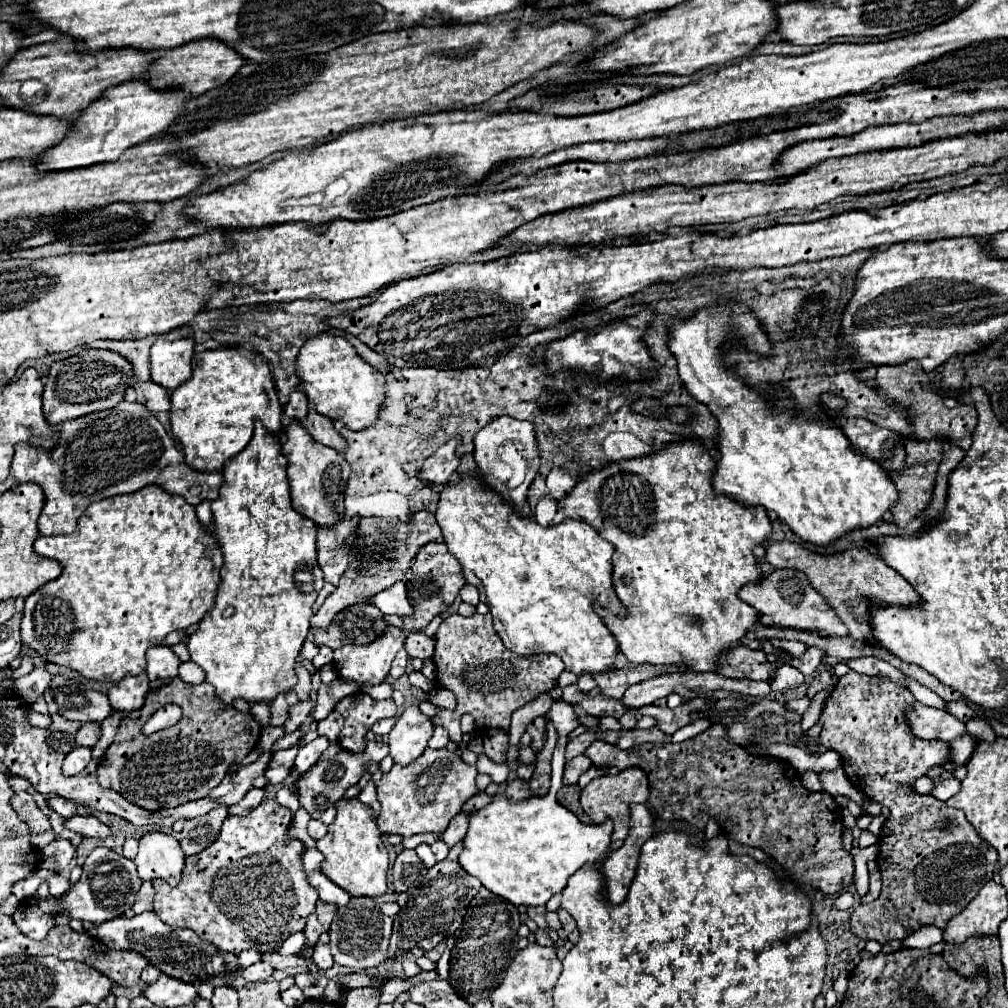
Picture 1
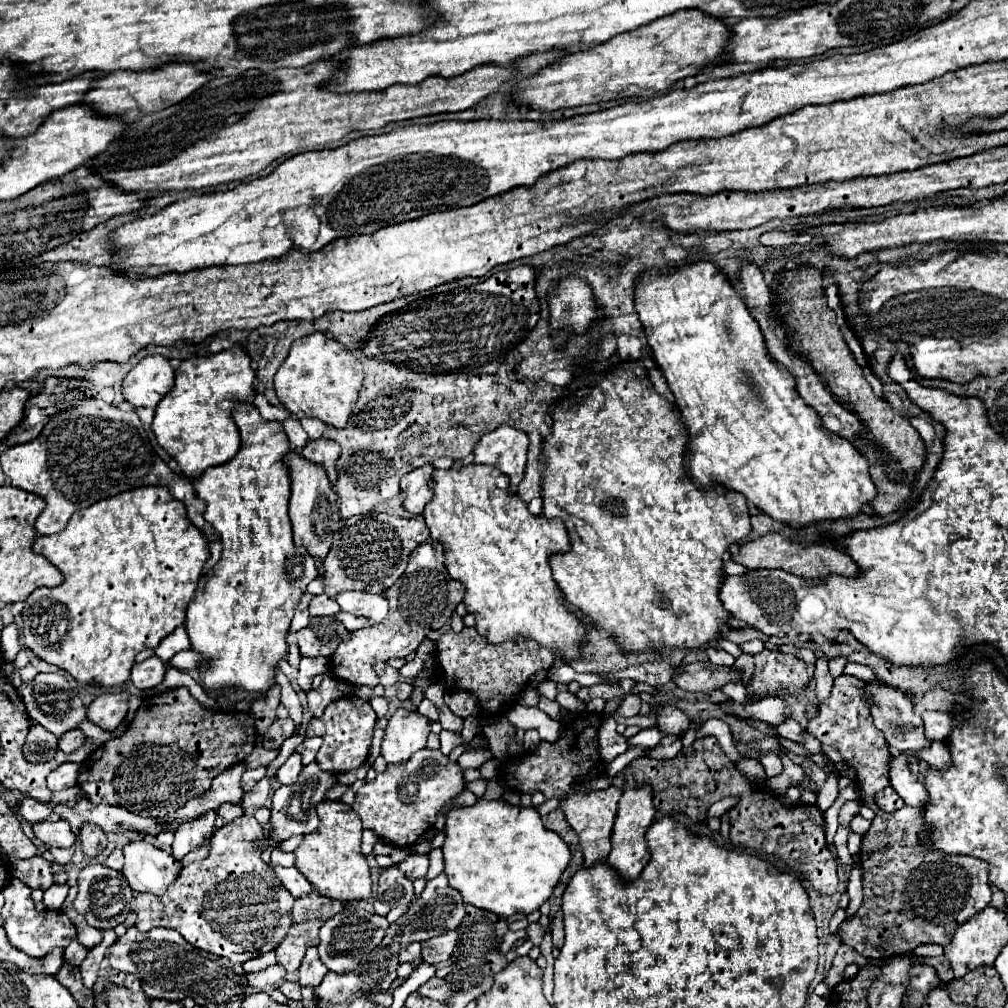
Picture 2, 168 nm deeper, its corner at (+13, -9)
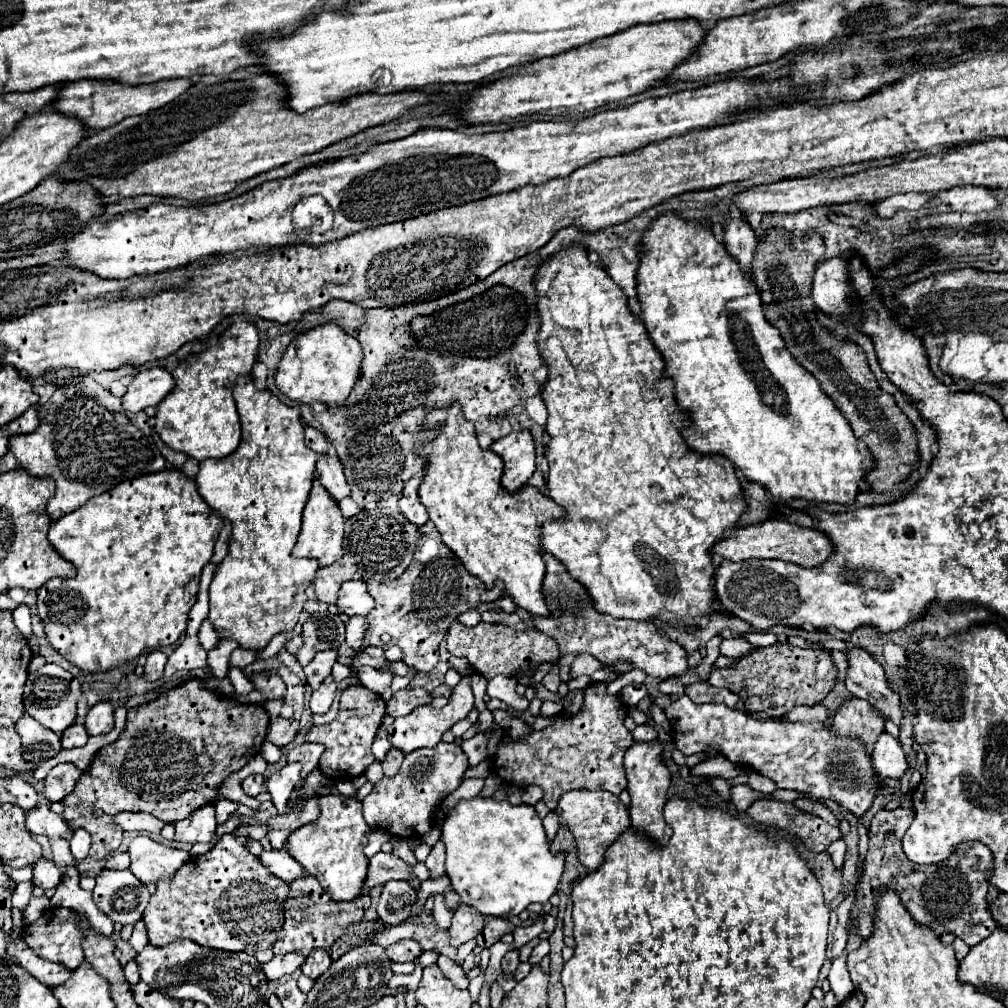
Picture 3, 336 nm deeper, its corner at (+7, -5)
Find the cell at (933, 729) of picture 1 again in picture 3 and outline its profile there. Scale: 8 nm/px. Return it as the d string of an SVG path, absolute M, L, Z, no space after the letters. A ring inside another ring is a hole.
M848 646L846 658L848 658L848 670L844 682L848 692L856 698L868 700L882 712L882 716L890 718L894 724L900 726L904 720L900 698L896 692L888 688L882 666L866 650L858 646Z

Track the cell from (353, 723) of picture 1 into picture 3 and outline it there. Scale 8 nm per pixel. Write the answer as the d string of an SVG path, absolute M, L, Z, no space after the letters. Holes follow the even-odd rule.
M362 684L348 686L340 696L340 710L330 724L312 726L306 734L306 742L320 742L326 746L320 758L320 772L330 780L352 780L364 774L364 770L374 762L372 756L372 742L376 730L382 724L386 714L386 702L380 694L364 688Z

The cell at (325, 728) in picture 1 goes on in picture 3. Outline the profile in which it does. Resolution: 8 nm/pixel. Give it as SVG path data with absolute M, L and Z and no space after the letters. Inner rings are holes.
M298 744L294 748L290 748L286 760L288 762L300 762L302 764L302 778L306 778L310 772L318 770L318 760L320 754L324 752L322 744Z

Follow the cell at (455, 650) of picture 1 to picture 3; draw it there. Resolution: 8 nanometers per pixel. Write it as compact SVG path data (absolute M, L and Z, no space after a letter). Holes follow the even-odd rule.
M454 620L452 626L448 628L446 646L452 656L464 656L472 664L472 668L486 680L494 678L496 674L508 676L514 674L516 670L526 670L542 662L556 662L560 658L556 642L534 628L518 632L504 624L486 624L486 622L480 622L478 626L464 626L458 620Z

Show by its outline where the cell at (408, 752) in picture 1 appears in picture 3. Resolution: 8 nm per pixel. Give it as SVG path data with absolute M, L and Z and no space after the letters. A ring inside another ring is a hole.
M462 678L458 682L458 686L454 688L448 704L444 708L432 708L432 706L418 706L414 708L408 716L396 718L390 728L388 728L388 738L392 742L392 746L396 746L398 750L402 750L404 754L410 754L418 748L432 748L442 740L442 734L446 730L450 730L458 720L464 720L468 716L468 712L474 708L474 696L472 696L472 686L470 686L470 678Z

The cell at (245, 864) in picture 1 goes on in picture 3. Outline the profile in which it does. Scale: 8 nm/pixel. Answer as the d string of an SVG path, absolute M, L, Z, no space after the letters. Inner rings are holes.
M226 834L208 854L190 858L172 880L162 880L158 884L142 918L148 930L148 942L152 946L164 946L172 940L192 940L206 948L248 954L274 946L276 934L284 924L284 900L288 896L288 884L272 876L260 864L260 860L246 850L246 840L248 838Z

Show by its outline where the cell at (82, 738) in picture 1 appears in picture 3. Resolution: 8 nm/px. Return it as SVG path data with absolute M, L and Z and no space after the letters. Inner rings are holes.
M72 724L62 734L62 748L64 750L68 750L68 748L80 748L80 746L86 744L86 740L88 740L86 728L82 724Z

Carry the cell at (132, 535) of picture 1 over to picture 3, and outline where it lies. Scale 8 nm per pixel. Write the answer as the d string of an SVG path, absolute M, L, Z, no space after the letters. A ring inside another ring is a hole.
M168 468L156 476L140 476L140 480L126 480L94 496L76 512L54 520L48 538L76 566L78 574L68 580L48 580L38 590L38 616L52 648L82 672L96 674L136 660L144 648L174 644L186 630L202 568L214 554L214 538L222 526L222 516L204 502L194 480L176 468Z

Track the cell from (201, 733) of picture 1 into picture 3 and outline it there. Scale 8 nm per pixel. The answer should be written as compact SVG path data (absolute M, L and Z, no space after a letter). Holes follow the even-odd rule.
M190 680L184 686L174 688L170 694L156 698L156 726L140 726L140 722L130 722L130 712L126 720L126 728L122 730L120 738L104 746L96 752L88 776L80 776L74 792L64 798L64 814L62 818L70 824L72 830L84 828L90 838L90 858L102 860L114 854L120 846L122 828L120 826L96 826L94 810L104 808L104 816L112 820L118 812L148 812L160 818L166 824L176 824L188 818L192 812L202 808L202 804L218 800L218 786L228 778L232 772L238 772L242 766L254 758L262 742L266 738L266 730L270 724L268 712L260 704L242 704L234 700L226 700L224 696L206 688L200 680Z

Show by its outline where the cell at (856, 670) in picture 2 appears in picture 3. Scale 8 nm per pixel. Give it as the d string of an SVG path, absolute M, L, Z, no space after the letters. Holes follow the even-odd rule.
M831 650L830 654L838 670L837 680L844 681L846 678L846 670L848 668L846 656L839 650Z

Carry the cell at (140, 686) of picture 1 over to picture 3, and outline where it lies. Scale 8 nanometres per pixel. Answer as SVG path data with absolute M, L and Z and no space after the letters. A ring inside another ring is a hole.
M100 702L96 706L92 706L86 714L86 732L90 736L98 736L98 734L108 734L114 726L114 708L110 702Z

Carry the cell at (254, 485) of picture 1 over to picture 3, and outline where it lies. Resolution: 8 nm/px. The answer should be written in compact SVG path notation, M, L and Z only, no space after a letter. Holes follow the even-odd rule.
M240 376L234 386L234 400L242 422L240 446L226 458L210 458L200 462L200 472L194 478L200 496L208 502L208 506L220 512L232 524L228 556L214 572L214 580L210 584L208 620L214 624L222 640L230 638L240 642L242 648L262 650L276 634L294 630L302 606L308 600L304 586L314 584L316 580L318 562L312 558L292 556L292 548L300 534L302 510L308 502L312 480L316 478L318 454L308 450L308 446L304 444L304 424L300 420L300 408L286 406L270 390L258 390L252 376Z

